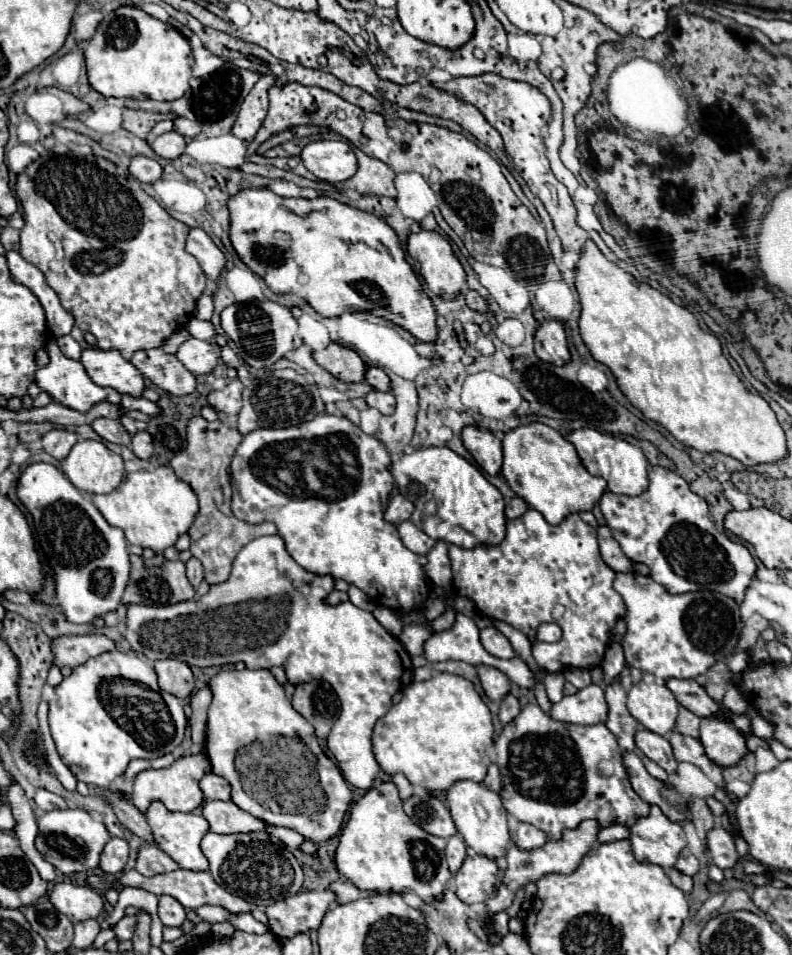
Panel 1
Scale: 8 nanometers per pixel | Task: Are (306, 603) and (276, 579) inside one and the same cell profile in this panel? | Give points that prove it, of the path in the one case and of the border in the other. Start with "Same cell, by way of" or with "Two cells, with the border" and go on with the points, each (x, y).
Same cell, by way of (290, 590)

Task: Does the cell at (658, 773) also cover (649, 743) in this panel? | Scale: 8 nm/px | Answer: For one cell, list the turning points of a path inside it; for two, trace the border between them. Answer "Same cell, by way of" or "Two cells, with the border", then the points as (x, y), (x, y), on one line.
Two cells, with the border (640, 754), (646, 755), (649, 759), (651, 759), (651, 761), (657, 763), (657, 765), (659, 765), (661, 769), (664, 769), (670, 776)

